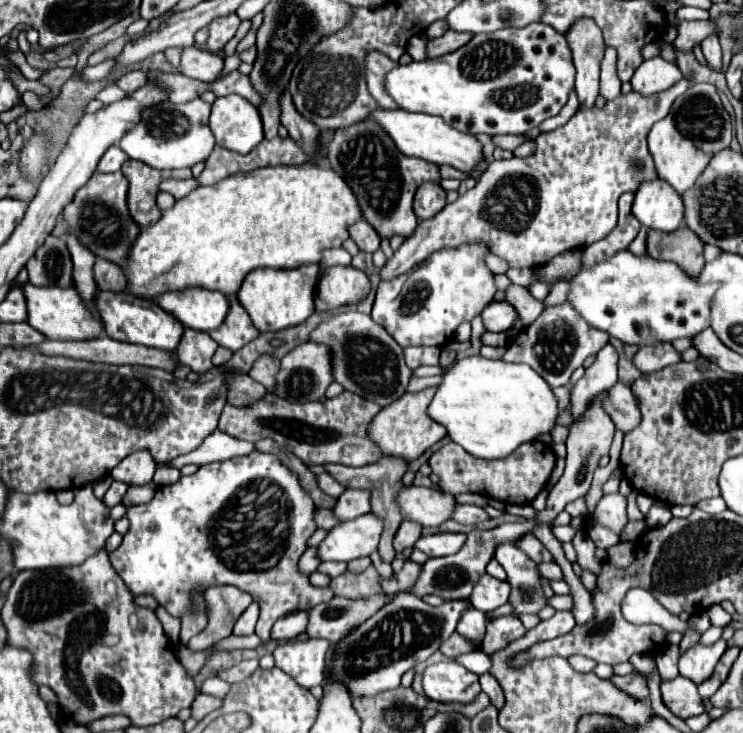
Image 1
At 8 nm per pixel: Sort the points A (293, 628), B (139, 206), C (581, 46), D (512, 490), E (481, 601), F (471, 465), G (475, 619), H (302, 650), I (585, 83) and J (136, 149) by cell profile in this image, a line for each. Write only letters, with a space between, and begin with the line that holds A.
A
B
C I
D F
E
G
H
J

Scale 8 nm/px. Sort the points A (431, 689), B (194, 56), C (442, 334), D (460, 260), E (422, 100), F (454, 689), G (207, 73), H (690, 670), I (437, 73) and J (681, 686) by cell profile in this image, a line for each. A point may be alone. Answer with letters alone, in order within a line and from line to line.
A F
B G
C D
E I
H
J

